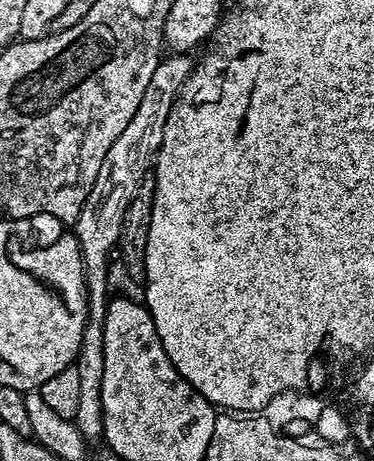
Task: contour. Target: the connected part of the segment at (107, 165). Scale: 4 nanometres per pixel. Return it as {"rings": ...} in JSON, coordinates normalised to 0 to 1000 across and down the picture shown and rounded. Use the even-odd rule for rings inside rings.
{"rings":[[[460,115],[430,128],[401,182],[390,187],[390,206],[380,206],[380,223],[369,223],[369,241],[358,241],[358,258],[337,267],[326,293],[305,302],[305,319],[283,328],[273,371],[262,371],[262,388],[251,388],[251,406],[203,477],[198,512],[214,529],[214,551],[225,562],[225,612],[235,625],[235,698],[219,718],[219,735],[230,744],[278,738],[278,694],[294,651],[289,577],[321,529],[332,469],[348,432],[364,425],[364,408],[388,399],[393,384],[385,382],[393,375],[398,382],[409,364],[417,330],[428,325],[433,293],[444,284],[444,258],[516,148],[516,126],[487,115]]]}

